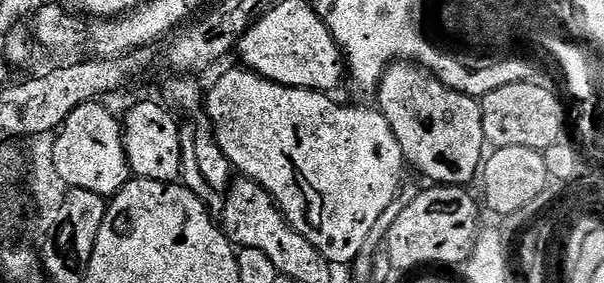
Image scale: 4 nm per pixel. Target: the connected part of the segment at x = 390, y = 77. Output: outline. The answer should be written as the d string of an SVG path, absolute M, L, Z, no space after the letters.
M414 63L388 65L379 80L378 97L377 108L385 115L389 127L393 127L393 135L397 135L397 143L401 143L401 151L410 168L412 165L417 172L424 173L428 177L428 182L436 185L467 187L474 177L476 180L485 160L481 104L476 98L445 87L445 83L436 79L434 73Z

